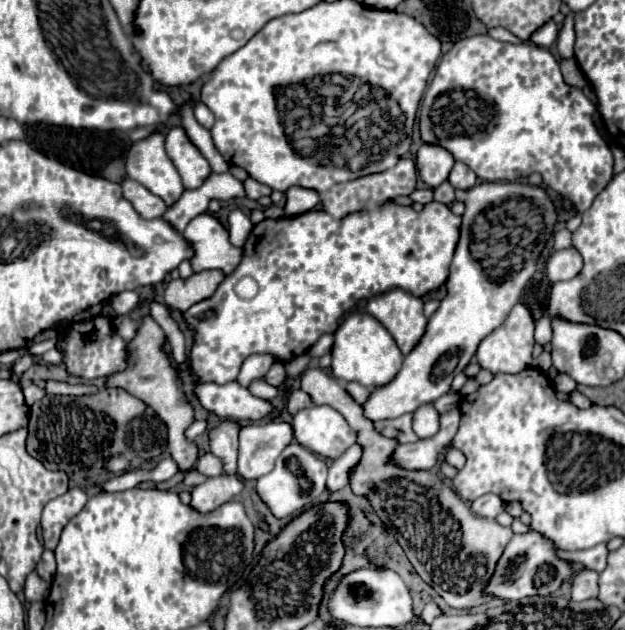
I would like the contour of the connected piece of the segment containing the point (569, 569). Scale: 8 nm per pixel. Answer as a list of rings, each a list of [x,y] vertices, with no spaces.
[[[529,530],[525,534],[515,534],[511,542],[505,546],[501,558],[495,564],[495,572],[489,578],[483,592],[487,596],[499,598],[499,600],[521,600],[527,596],[549,596],[561,588],[563,582],[567,582],[573,576],[573,562],[563,560],[557,554],[557,548],[551,540],[543,538],[539,532]]]

